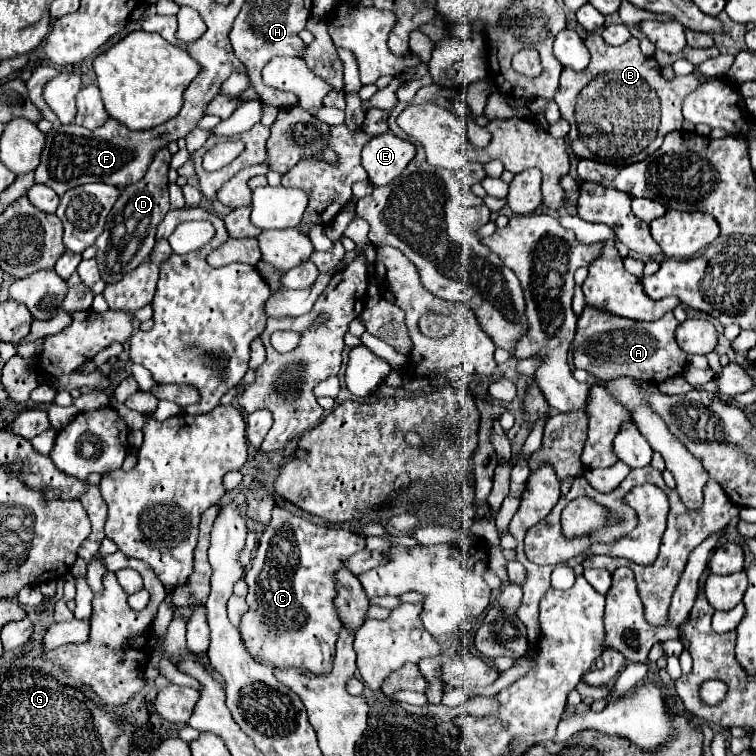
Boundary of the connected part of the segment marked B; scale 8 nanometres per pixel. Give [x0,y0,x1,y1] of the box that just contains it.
[554,32,698,166]

